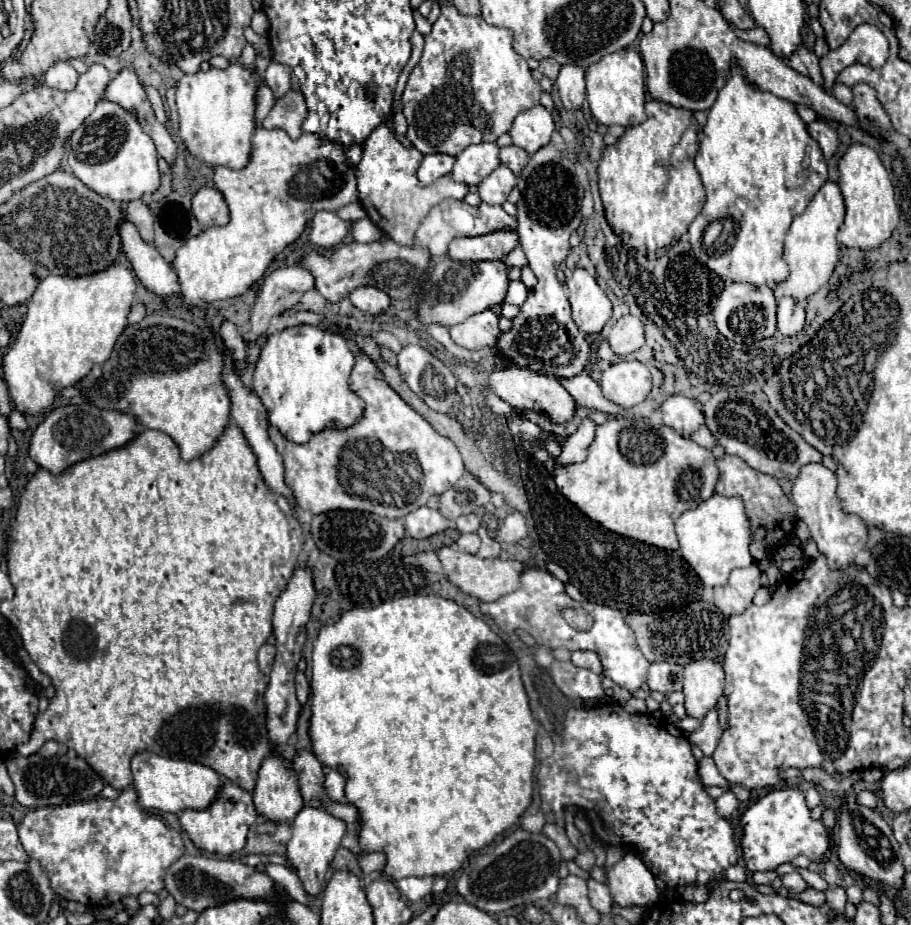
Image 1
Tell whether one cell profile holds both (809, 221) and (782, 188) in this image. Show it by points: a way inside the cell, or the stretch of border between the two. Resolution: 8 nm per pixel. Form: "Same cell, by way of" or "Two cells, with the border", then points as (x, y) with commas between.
Two cells, with the border (789, 272), (788, 265), (783, 257), (786, 234), (794, 218), (797, 218), (806, 211), (808, 204), (814, 199), (818, 190), (828, 181)

